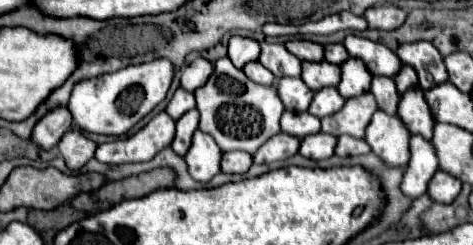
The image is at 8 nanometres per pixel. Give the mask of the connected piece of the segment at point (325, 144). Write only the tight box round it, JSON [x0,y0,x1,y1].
[299,132,337,160]

